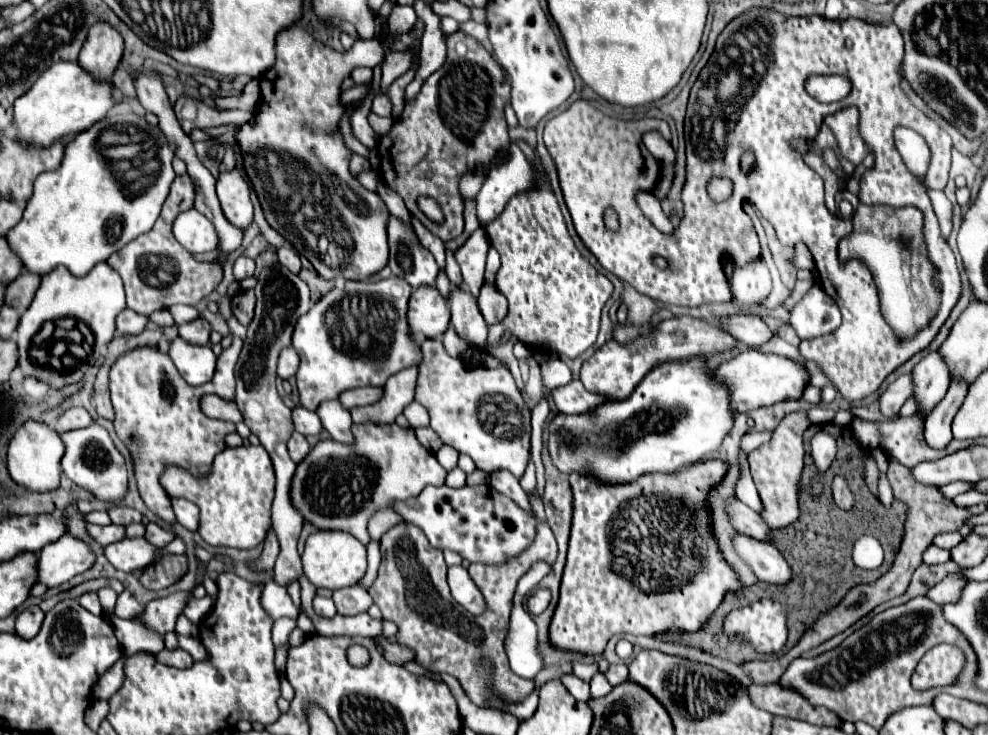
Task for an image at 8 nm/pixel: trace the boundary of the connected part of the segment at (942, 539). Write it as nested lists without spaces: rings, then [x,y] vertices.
[[[953,532],[953,534],[939,534],[933,542],[935,542],[939,548],[949,550],[949,548],[953,548],[953,546],[957,546],[957,544],[961,542],[961,534],[959,534],[959,532]]]

